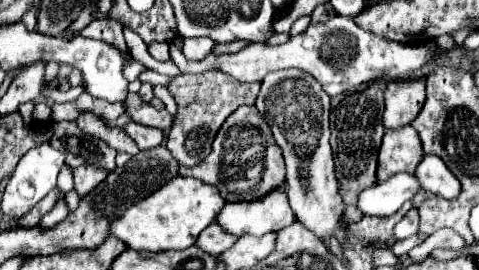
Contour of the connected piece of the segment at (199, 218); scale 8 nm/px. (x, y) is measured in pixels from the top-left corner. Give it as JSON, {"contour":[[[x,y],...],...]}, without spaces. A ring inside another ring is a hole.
{"contour":[[[174,177],[164,183],[156,193],[132,205],[122,217],[110,225],[110,235],[126,243],[134,251],[166,251],[166,249],[188,249],[194,245],[202,229],[216,221],[224,201],[218,189],[192,179],[192,177]]]}

